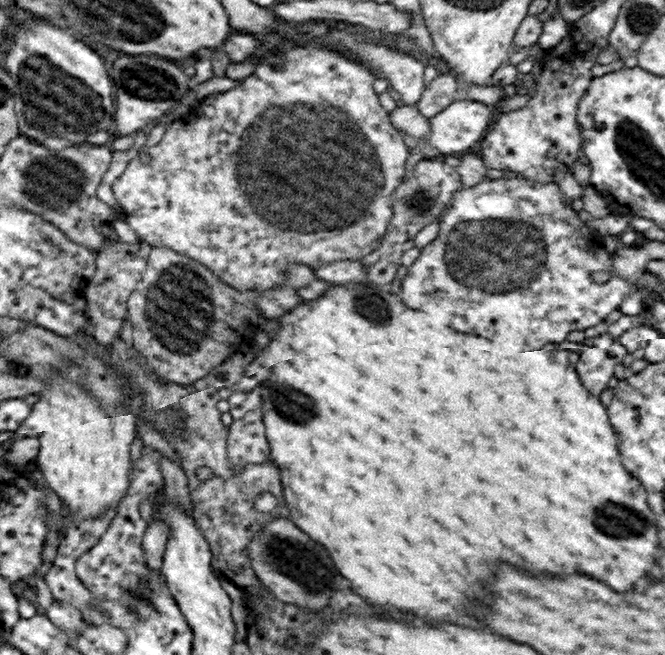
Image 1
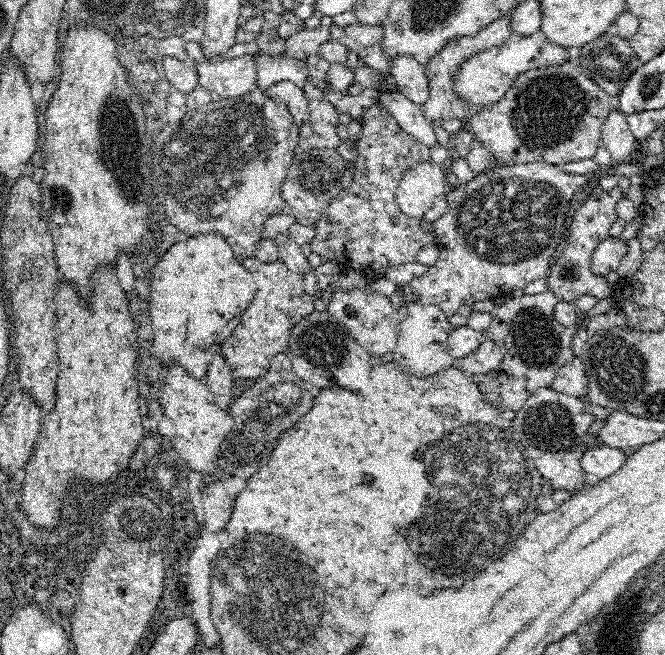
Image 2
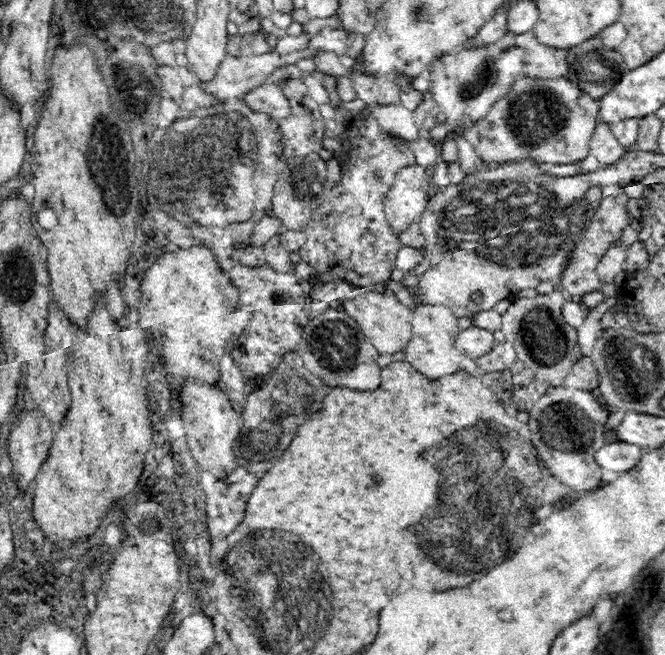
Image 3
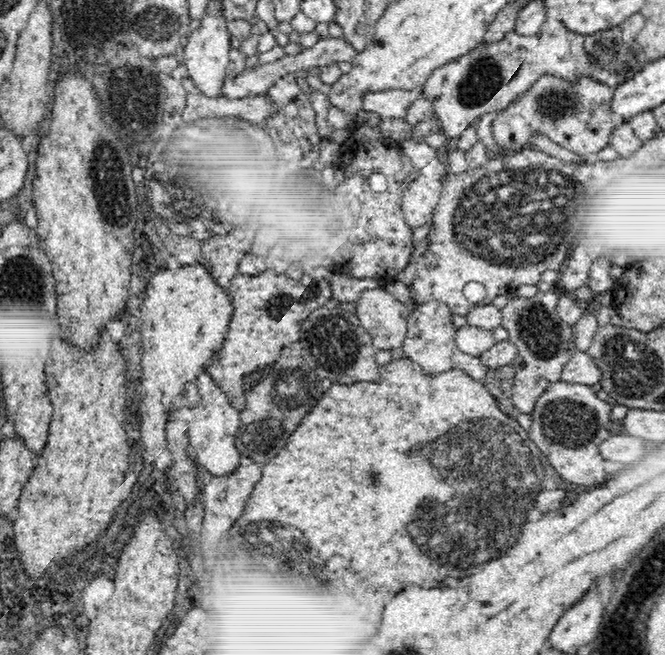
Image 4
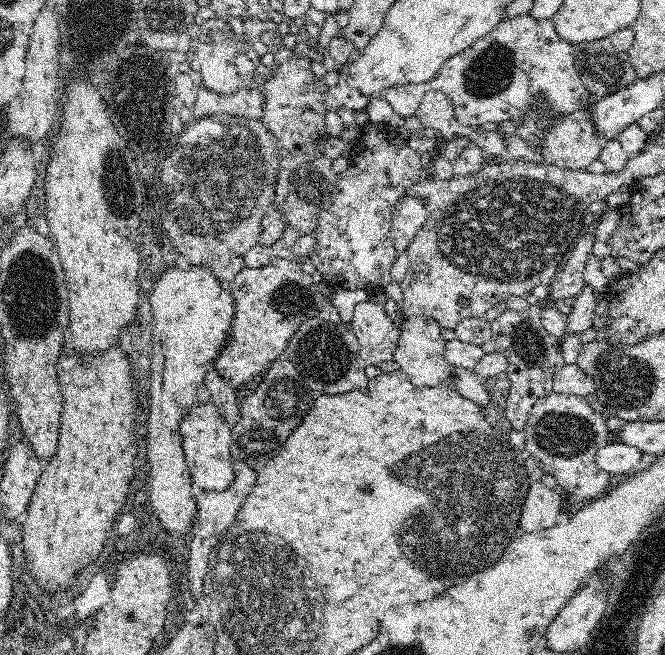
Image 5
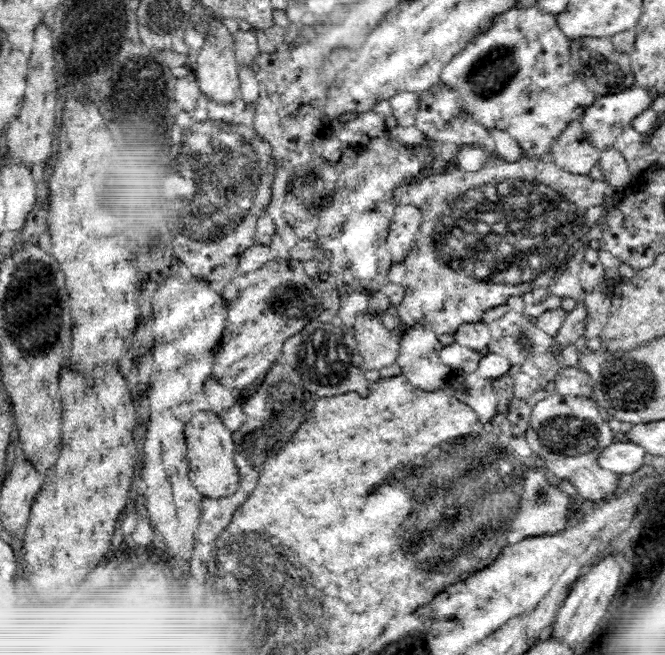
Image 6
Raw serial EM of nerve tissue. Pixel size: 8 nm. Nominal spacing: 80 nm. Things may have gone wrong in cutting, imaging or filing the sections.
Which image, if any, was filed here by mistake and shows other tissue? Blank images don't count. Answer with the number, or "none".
1

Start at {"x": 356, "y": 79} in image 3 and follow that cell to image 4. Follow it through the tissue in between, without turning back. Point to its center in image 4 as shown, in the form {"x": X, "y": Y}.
{"x": 470, "y": 94}

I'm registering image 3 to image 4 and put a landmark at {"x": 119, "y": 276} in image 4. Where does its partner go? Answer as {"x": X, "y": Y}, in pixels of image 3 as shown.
{"x": 117, "y": 269}

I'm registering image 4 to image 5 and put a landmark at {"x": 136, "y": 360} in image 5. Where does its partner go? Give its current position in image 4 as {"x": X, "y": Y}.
{"x": 127, "y": 370}

